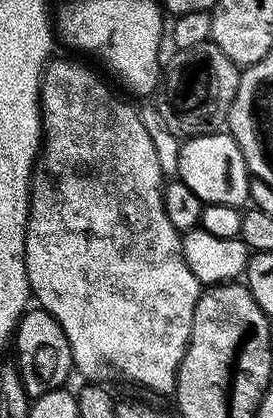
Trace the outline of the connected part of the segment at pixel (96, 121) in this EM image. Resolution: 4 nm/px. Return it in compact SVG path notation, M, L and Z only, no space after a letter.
M49 59L48 65L44 67L44 77L40 79L40 121L44 124L44 138L39 157L36 162L35 169L32 173L32 202L28 205L28 225L26 226L26 234L24 235L24 261L26 262L26 278L31 295L34 297L35 303L39 307L45 308L51 316L62 326L62 330L69 338L77 338L76 336L88 336L88 348L96 356L101 356L108 364L113 364L118 371L124 376L129 376L136 384L145 384L148 388L168 388L175 389L176 375L180 369L182 358L188 349L188 339L192 333L192 323L194 322L194 306L198 302L202 291L202 285L198 282L198 278L194 278L194 274L190 274L190 266L186 266L186 258L182 254L182 246L180 245L181 233L177 232L176 227L170 222L170 218L164 209L164 187L166 184L166 174L160 165L158 158L158 150L154 146L153 129L148 129L144 125L142 117L136 113L136 108L132 104L127 104L122 97L116 96L116 92L99 76L96 72L91 72L84 64L79 64L76 60L56 60Z

